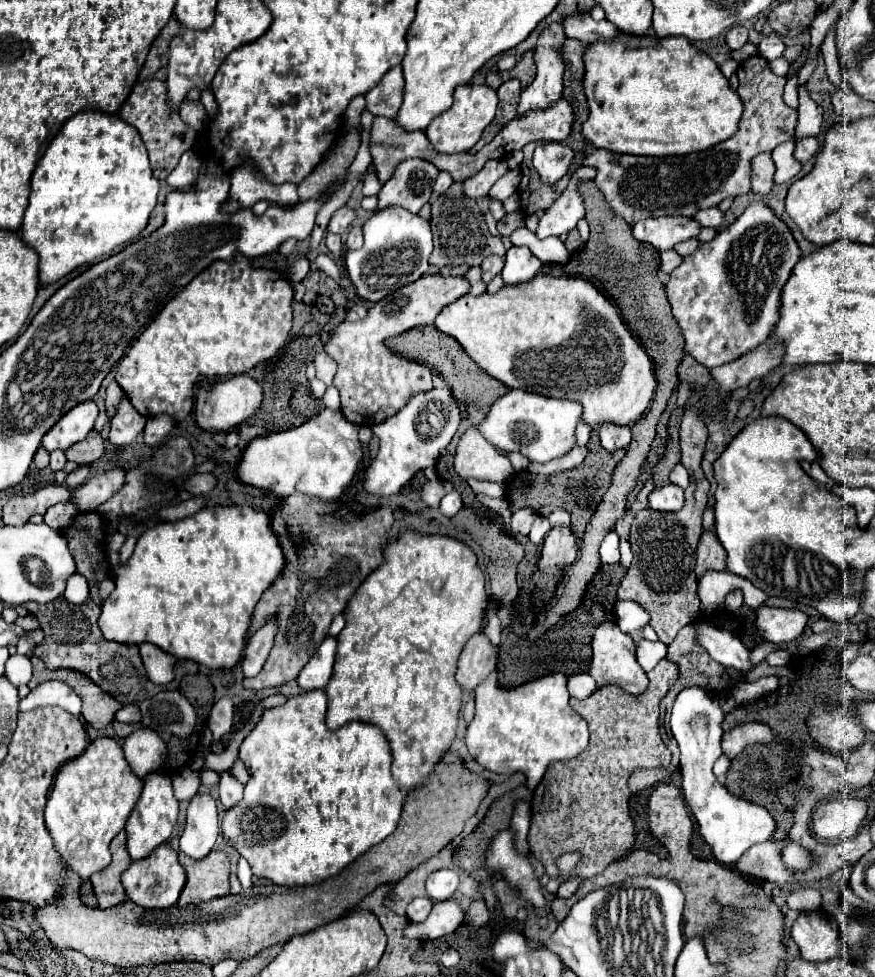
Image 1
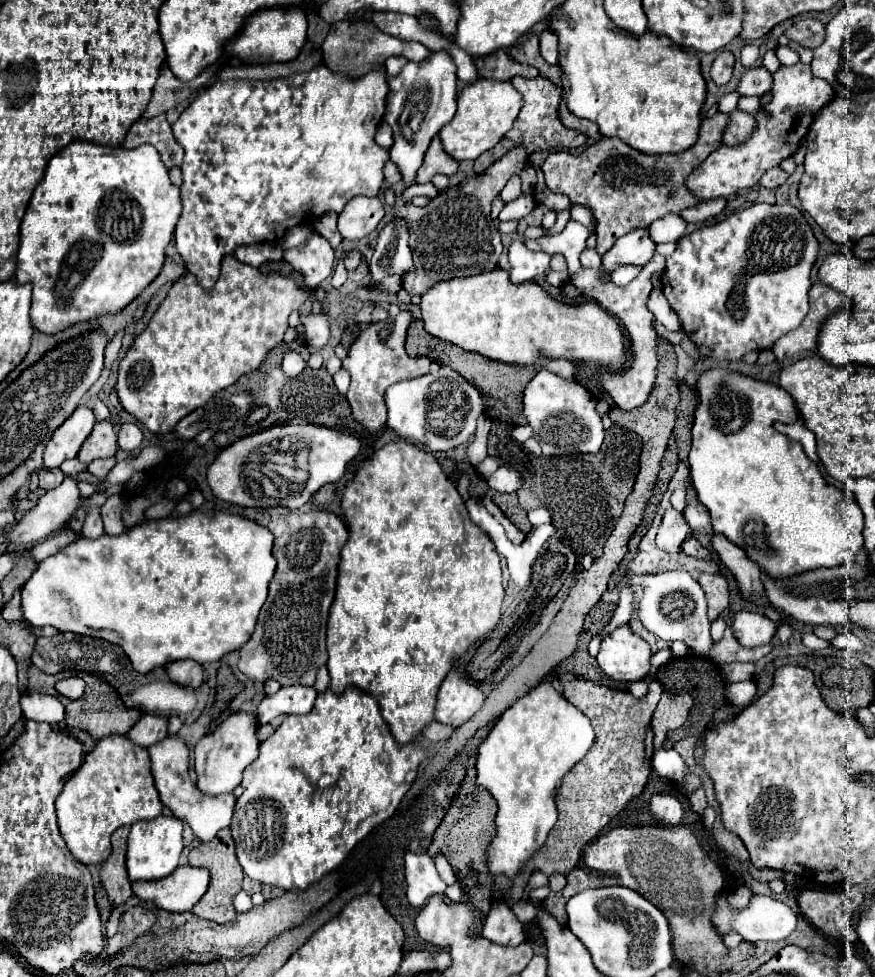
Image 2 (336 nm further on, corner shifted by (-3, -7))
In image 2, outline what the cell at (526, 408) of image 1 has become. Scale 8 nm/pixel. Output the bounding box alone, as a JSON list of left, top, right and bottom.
[524,369,604,457]

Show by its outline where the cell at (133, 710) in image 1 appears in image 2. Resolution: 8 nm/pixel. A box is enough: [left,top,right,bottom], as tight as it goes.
[128,713,168,747]

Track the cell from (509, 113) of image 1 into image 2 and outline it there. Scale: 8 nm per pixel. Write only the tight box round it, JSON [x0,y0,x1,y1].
[474,77,586,171]

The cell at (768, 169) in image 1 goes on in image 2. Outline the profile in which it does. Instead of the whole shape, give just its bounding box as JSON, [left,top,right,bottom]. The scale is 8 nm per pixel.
[724,109,756,147]

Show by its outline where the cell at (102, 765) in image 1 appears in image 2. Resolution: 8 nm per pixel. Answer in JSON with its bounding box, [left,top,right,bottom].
[56,735,162,865]

